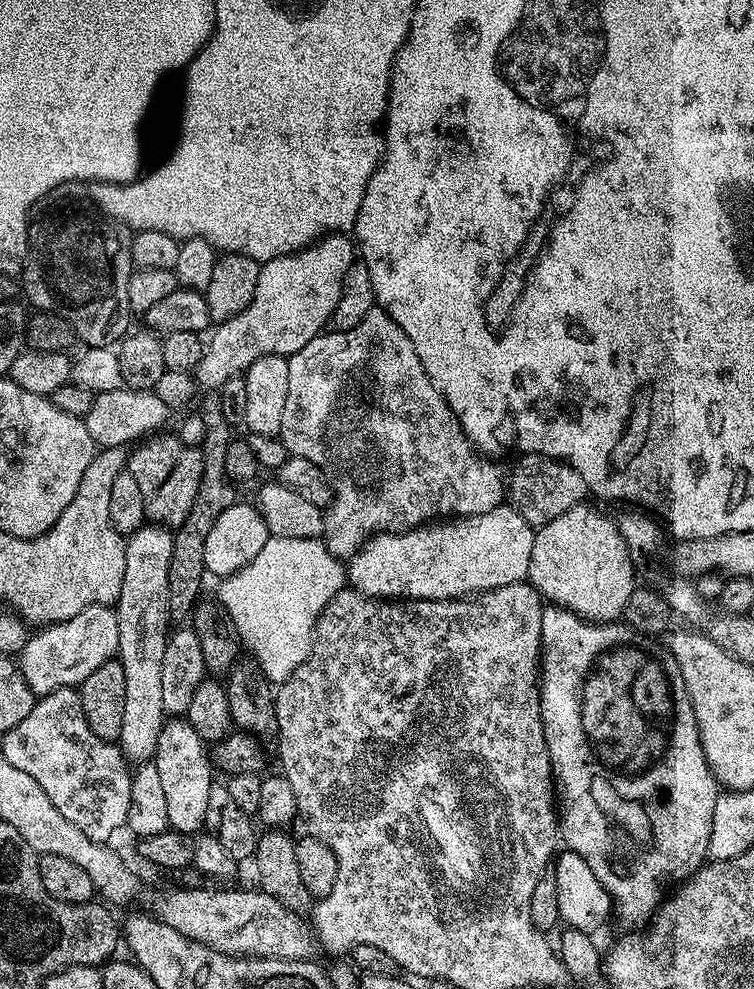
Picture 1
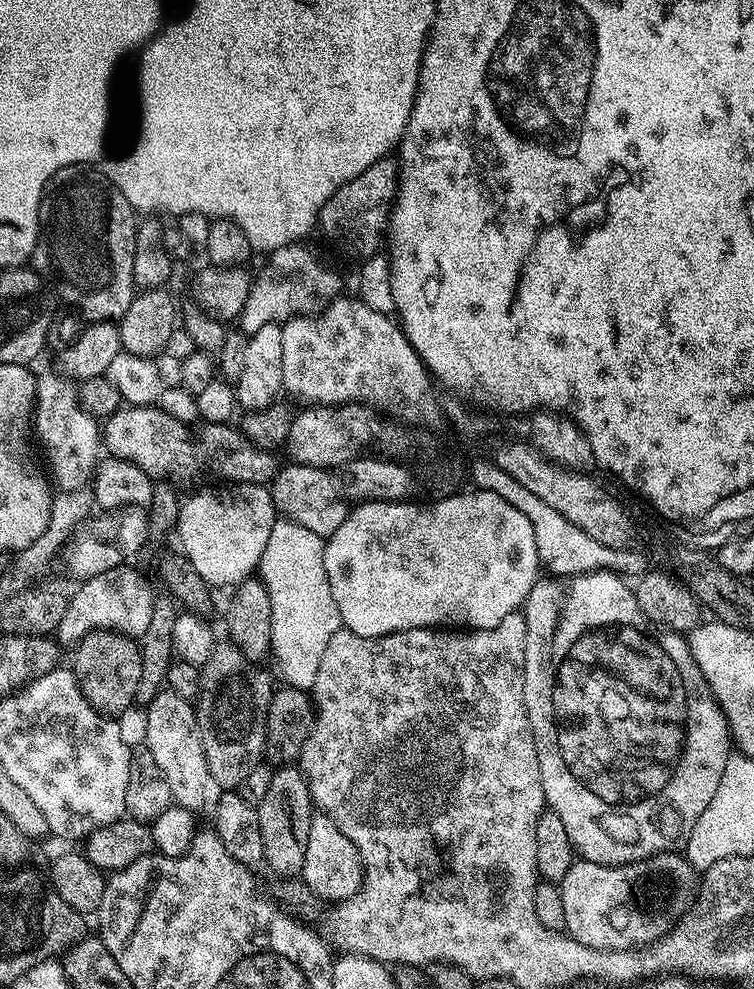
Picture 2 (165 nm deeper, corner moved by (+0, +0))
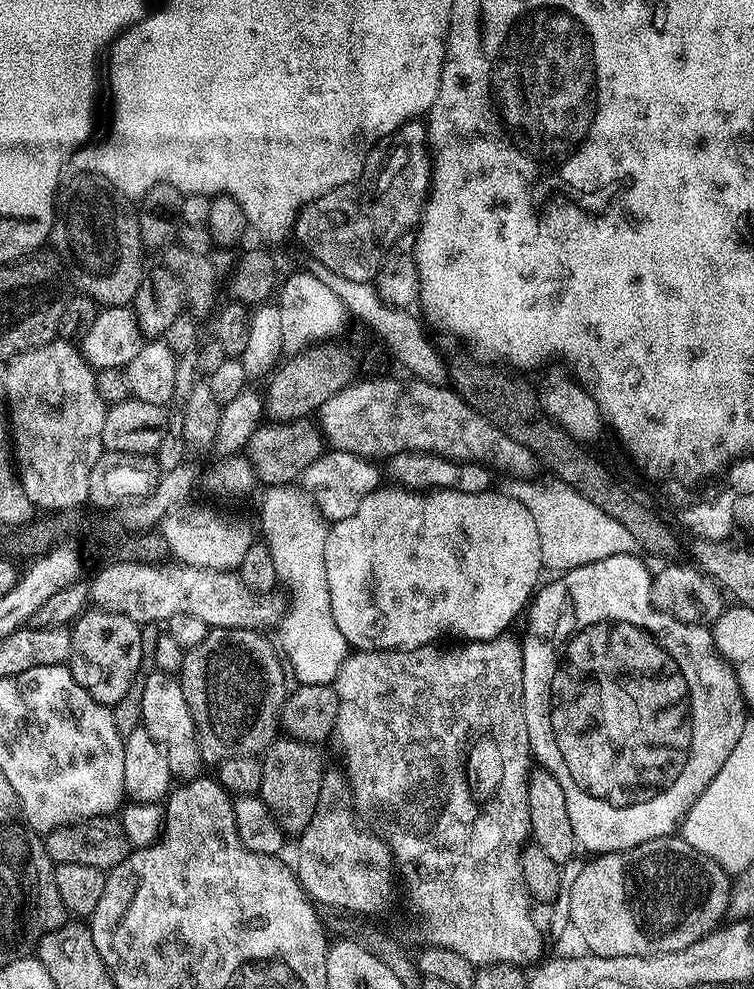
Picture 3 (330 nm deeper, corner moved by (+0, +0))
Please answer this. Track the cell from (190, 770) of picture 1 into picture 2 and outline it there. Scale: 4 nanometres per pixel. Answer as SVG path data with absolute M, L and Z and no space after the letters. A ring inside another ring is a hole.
M170 690L157 691L147 701L148 717L144 720L143 743L154 754L166 782L170 785L172 803L197 814L215 809L221 794L221 786L214 782L210 766L206 766L206 754L202 750L202 738L198 734L198 718L193 701L182 698Z

